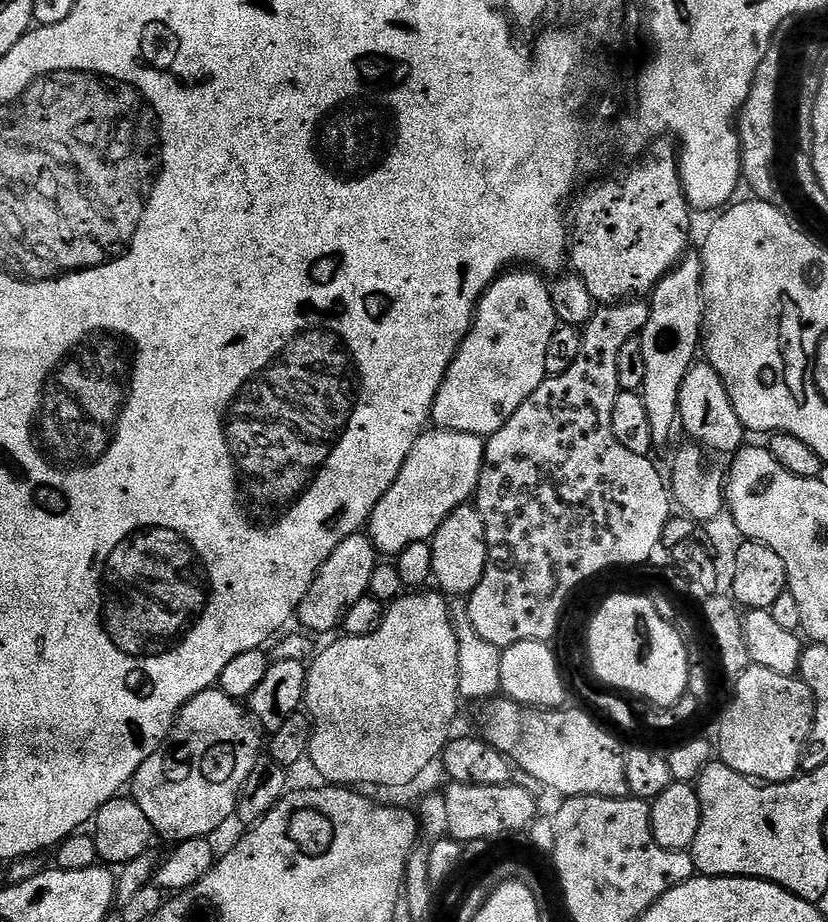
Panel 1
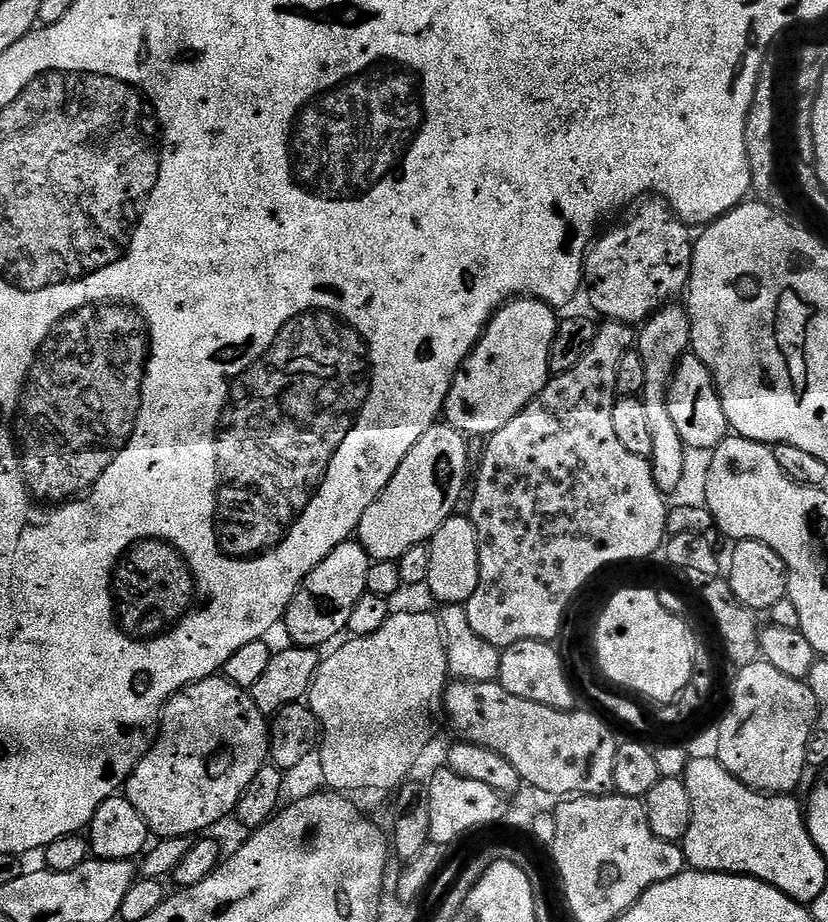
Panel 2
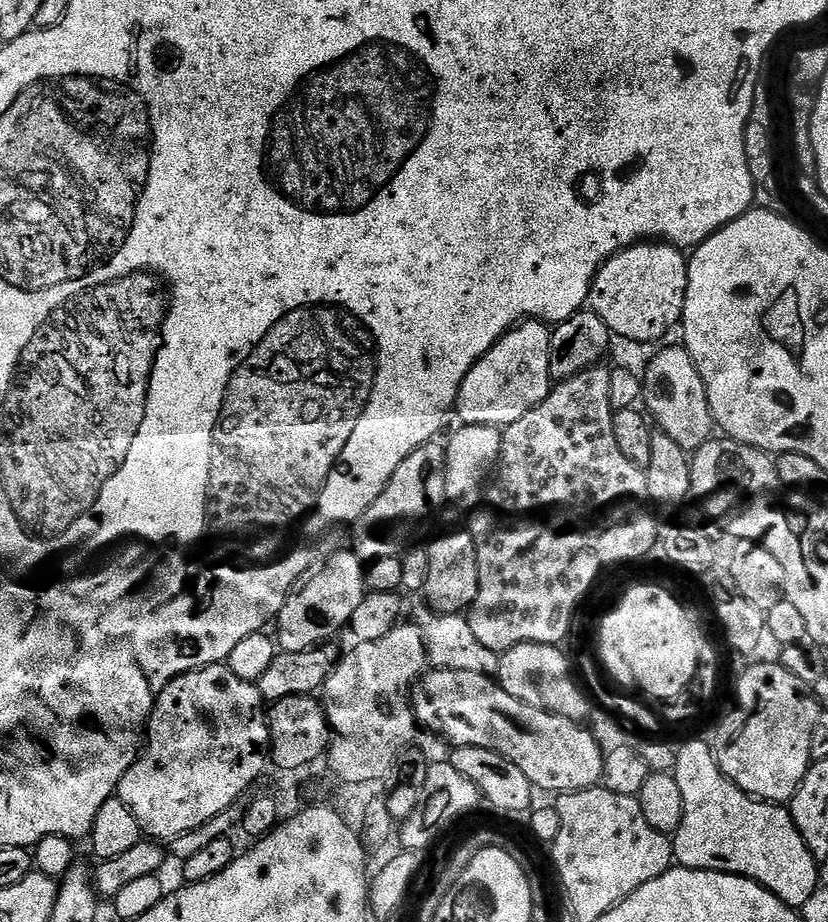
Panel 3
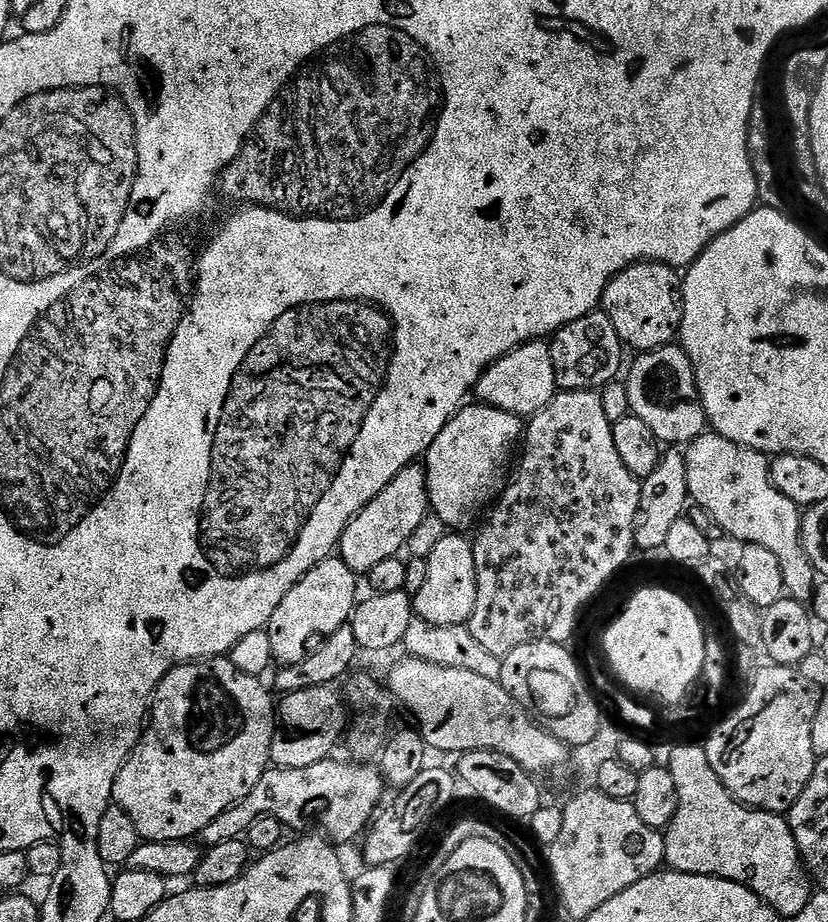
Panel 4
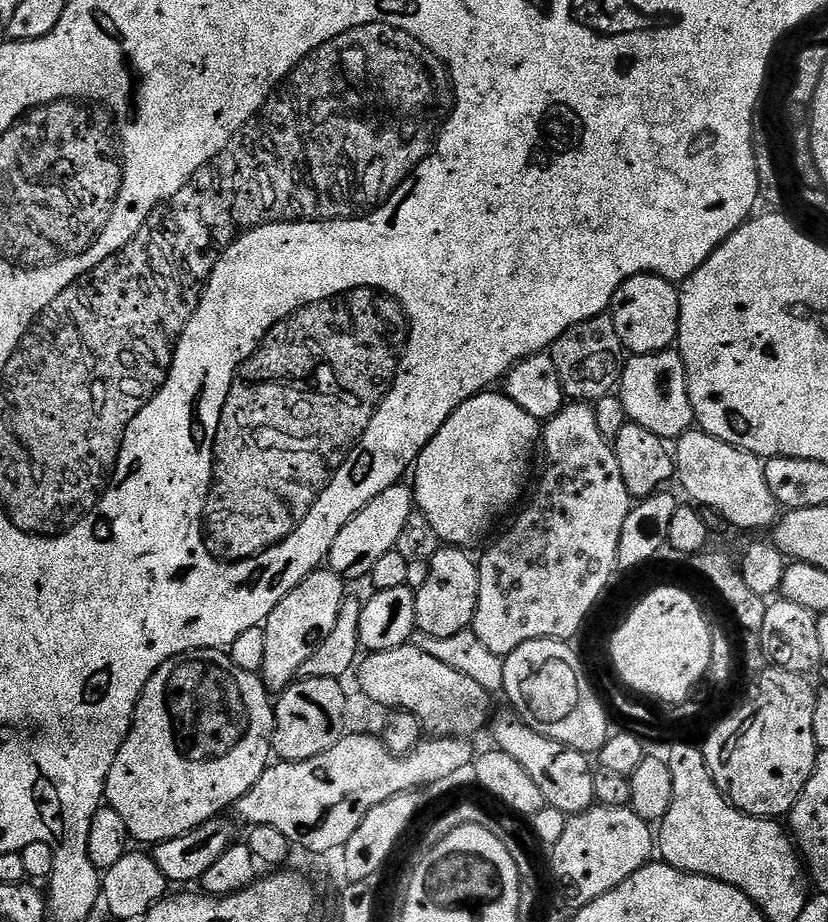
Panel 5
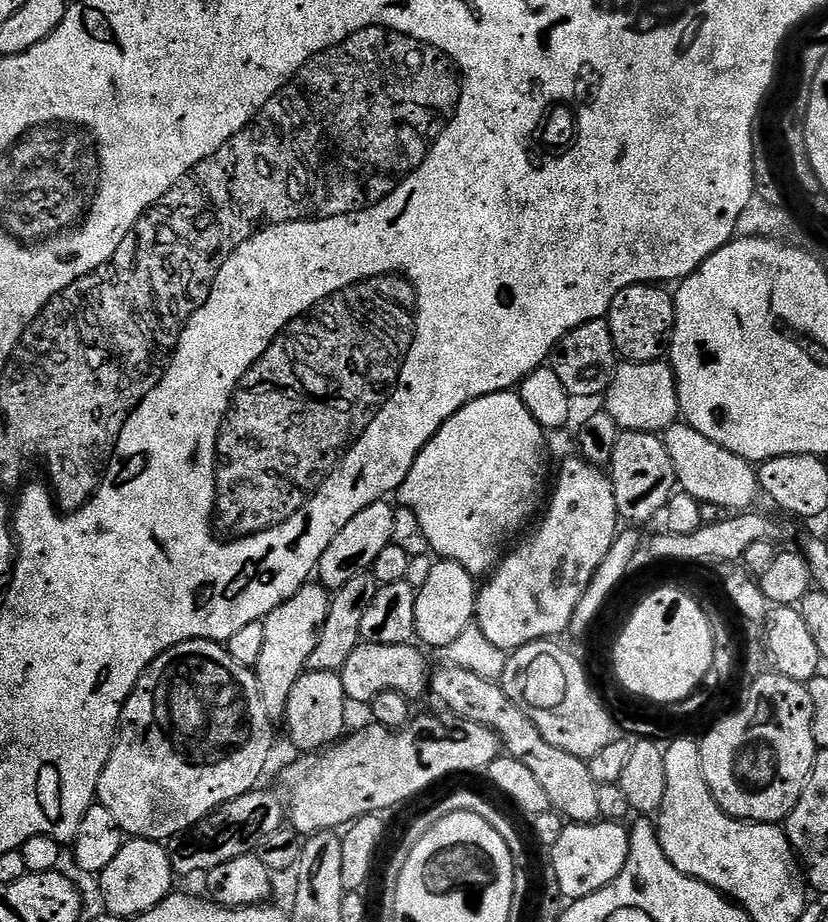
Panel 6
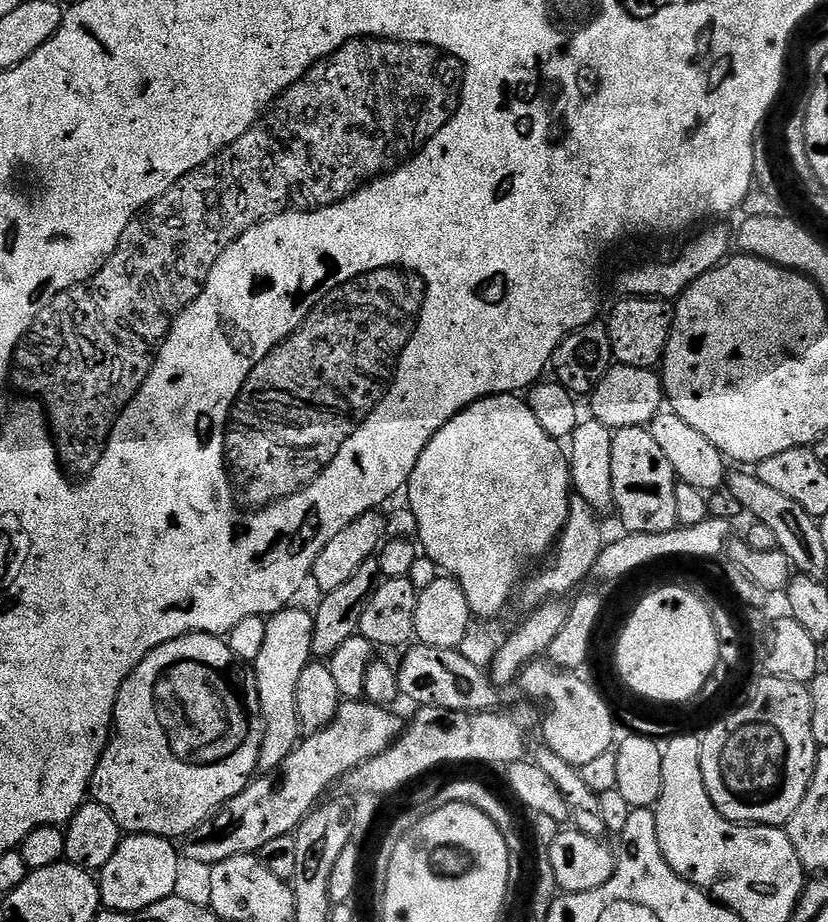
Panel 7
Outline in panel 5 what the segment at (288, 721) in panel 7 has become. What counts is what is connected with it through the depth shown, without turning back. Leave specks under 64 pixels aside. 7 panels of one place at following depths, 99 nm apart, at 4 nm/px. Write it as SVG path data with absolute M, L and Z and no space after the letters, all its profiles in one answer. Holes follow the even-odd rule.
M317 570L308 575L264 621L262 627L266 634L266 659L262 661L259 675L269 693L279 694L297 679L300 667L304 665L316 649L320 641L334 630L334 622L338 622L338 614L342 610L342 602L346 599L345 581L331 570Z

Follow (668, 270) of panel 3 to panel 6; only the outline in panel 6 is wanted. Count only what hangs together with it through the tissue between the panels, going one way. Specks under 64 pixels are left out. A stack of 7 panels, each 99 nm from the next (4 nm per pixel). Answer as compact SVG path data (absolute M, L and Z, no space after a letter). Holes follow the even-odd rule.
M635 284L622 289L614 302L610 302L606 319L614 338L617 357L621 361L645 364L661 359L669 351L676 321L676 301L673 293L666 289L654 284Z

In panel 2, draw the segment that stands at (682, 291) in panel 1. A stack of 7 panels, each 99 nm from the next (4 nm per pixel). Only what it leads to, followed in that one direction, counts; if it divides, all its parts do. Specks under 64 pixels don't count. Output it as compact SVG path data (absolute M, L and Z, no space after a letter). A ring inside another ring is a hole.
M673 302L655 312L638 332L638 351L642 358L642 367L646 369L646 386L642 399L646 406L650 435L654 442L650 463L654 482L665 494L671 494L683 482L689 456L682 442L682 434L678 434L678 429L670 418L668 405L668 387L672 375L676 373L678 362L689 351L692 343L692 323L688 317L687 307L680 305L679 308L678 305L679 303Z

